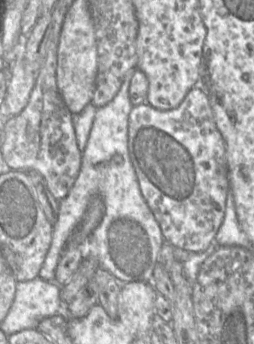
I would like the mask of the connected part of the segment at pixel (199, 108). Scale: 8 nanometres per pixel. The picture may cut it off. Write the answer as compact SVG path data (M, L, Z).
M192 88L186 94L180 105L171 110L158 110L147 103L134 106L131 109L128 120L128 151L130 160L135 169L139 187L143 198L158 222L165 242L175 248L181 248L189 252L205 251L214 242L215 235L223 221L226 205L226 196L229 187L227 163L225 157L225 143L217 129L214 113L206 93L198 88Z

